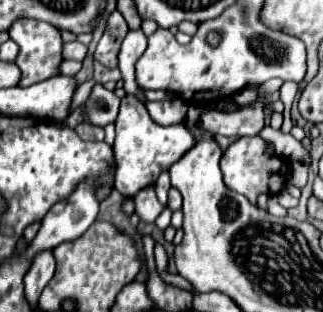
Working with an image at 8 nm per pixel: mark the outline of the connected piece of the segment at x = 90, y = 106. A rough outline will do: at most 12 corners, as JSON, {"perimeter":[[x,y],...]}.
{"perimeter":[[95,85],[85,121],[105,127],[117,119],[121,99]]}

